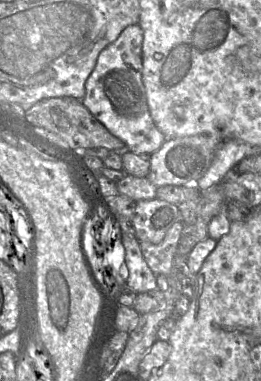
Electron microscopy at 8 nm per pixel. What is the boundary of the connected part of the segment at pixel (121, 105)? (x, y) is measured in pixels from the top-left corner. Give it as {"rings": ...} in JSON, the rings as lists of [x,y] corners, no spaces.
{"rings":[[[140,25],[126,27],[119,37],[99,54],[96,65],[86,80],[85,97],[81,102],[114,136],[125,143],[127,150],[135,154],[151,156],[161,148],[166,138],[154,124],[149,112],[142,82],[142,47],[143,30]]]}

